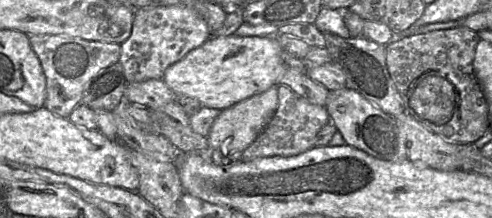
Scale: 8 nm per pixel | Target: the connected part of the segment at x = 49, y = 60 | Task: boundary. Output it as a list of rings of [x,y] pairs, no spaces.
[[[30,35],[29,41],[46,77],[44,106],[62,118],[69,118],[73,109],[81,103],[88,82],[101,70],[118,62],[121,55],[121,44],[89,41],[80,37]]]

